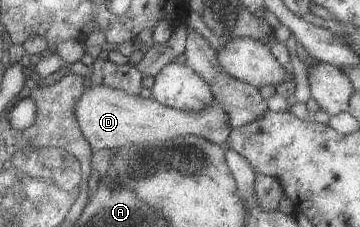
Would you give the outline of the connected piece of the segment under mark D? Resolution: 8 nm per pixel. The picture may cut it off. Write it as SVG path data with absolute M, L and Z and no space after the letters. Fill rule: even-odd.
M87 83L84 93L76 102L77 122L89 144L96 150L101 148L129 148L161 146L176 137L197 135L221 146L228 142L231 132L227 112L216 102L199 112L183 112L159 104L153 98L115 90L111 86L92 86Z

